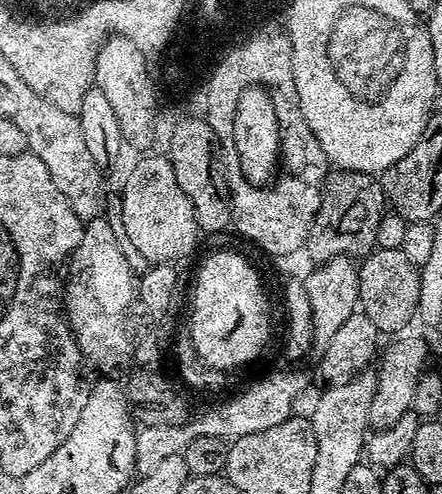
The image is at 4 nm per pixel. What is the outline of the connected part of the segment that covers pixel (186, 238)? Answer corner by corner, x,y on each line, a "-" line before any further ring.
166,155
147,156
132,166
123,184
121,232
126,243
135,247
136,254
144,256
151,264
175,264
198,246
201,233
193,202
189,202
185,190
177,186
177,174
173,174

